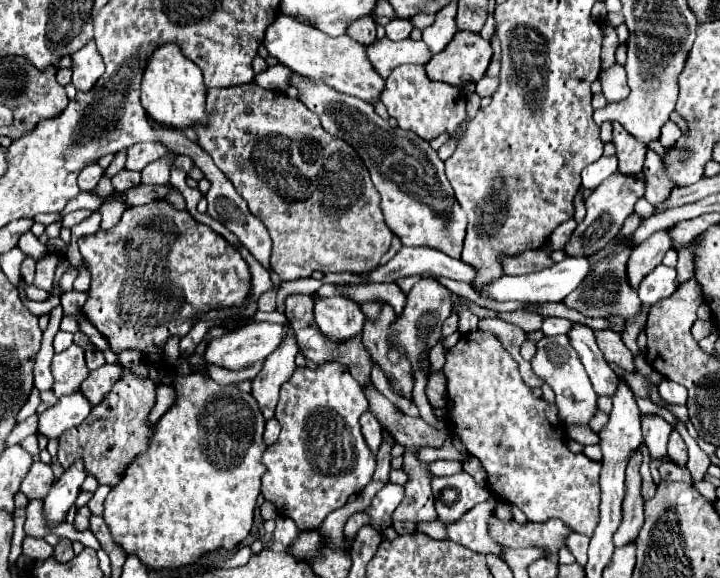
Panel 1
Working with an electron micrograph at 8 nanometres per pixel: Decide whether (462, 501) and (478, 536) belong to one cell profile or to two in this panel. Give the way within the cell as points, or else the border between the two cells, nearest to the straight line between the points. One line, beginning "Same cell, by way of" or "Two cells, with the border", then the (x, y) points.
Two cells, with the border (444, 524), (454, 524), (455, 521), (458, 521), (475, 505), (488, 502)

